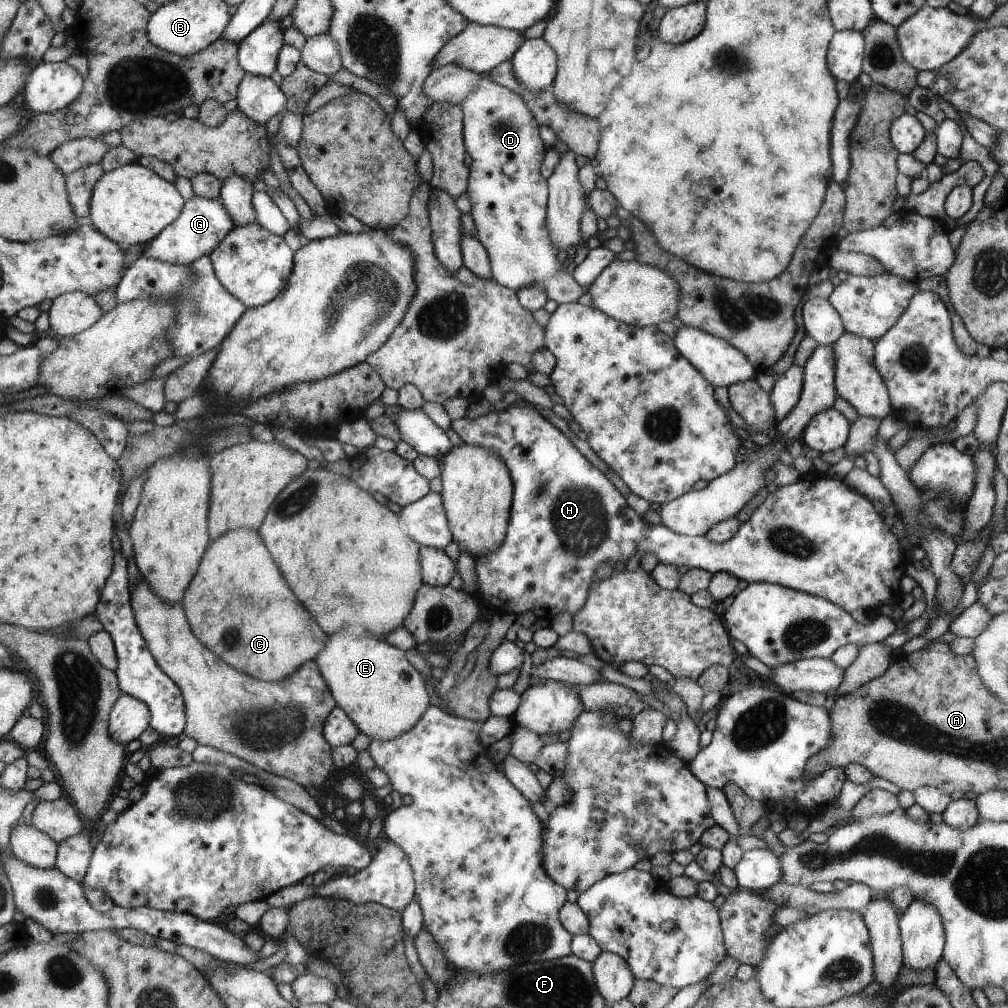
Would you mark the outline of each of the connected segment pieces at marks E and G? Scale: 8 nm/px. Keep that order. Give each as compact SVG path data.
M353 626L353 628L333 634L329 638L329 644L325 644L325 648L320 650L314 661L319 668L320 675L324 677L331 689L336 706L344 709L353 724L357 725L357 728L369 739L388 741L403 735L419 722L420 716L429 706L425 683L419 672L407 662L403 651L385 644L383 638L361 630L361 626Z
M193 195L184 200L180 214L172 223L169 223L159 235L144 243L144 250L140 256L172 265L188 265L201 255L211 254L233 227L231 217L219 198L206 199Z

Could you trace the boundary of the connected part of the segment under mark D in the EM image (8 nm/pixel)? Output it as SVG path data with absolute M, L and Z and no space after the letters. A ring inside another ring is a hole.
M481 77L460 105L464 147L472 160L467 167L466 195L475 227L474 236L484 245L491 261L491 278L497 281L497 284L514 291L539 283L542 284L547 299L557 304L577 303L577 298L583 294L583 290L581 285L567 274L567 270L559 270L559 264L555 262L556 248L551 242L547 228L548 188L546 180L539 173L539 164L547 146L539 138L536 117L532 115L522 96L491 81L489 77Z

